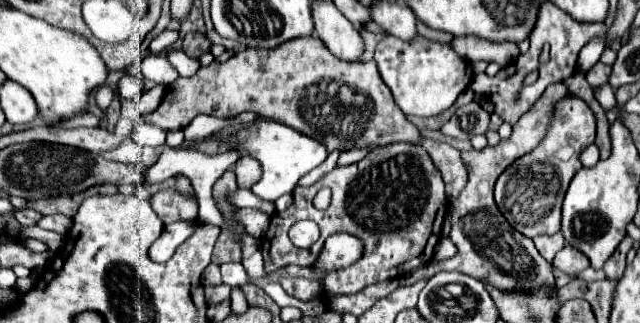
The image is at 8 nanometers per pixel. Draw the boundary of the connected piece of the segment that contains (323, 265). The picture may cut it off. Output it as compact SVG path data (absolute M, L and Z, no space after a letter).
M335 233L335 235L329 235L317 261L311 267L289 265L289 267L271 271L267 277L269 277L269 281L275 281L275 283L279 283L281 279L291 279L291 277L323 281L329 273L347 269L353 263L357 263L361 257L363 257L363 239L359 239L357 235L351 235L351 233Z

